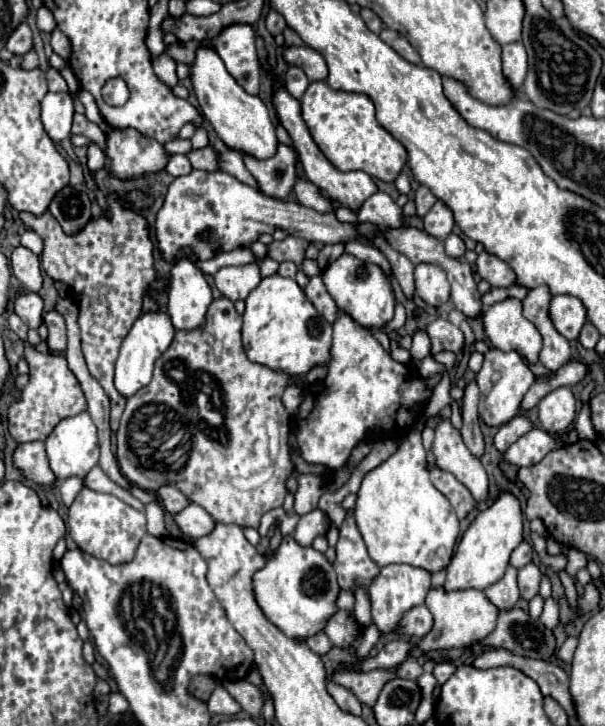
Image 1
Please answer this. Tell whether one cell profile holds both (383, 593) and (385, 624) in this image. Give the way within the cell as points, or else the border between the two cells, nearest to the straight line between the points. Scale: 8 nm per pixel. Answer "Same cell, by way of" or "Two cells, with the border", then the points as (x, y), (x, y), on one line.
Same cell, by way of (385, 609)

